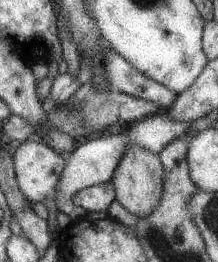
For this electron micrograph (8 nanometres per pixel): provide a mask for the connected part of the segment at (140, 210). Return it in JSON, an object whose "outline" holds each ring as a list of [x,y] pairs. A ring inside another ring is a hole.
{"outline":[[[132,146],[120,160],[111,182],[117,199],[133,216],[146,217],[155,212],[163,194],[164,166],[160,156],[138,146]]]}

